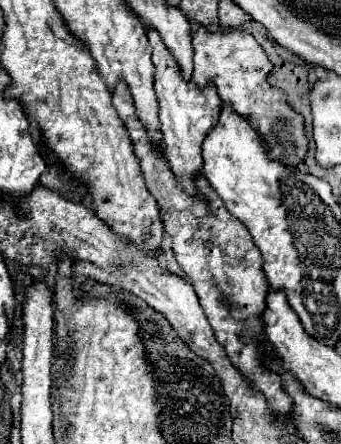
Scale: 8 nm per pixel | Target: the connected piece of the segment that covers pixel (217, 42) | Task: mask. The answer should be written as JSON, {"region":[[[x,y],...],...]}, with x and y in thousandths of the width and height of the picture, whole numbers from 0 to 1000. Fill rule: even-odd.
{"region":[[[566,56],[566,106],[572,106],[572,155],[566,187],[595,196],[613,178],[630,187],[642,218],[672,227],[683,245],[724,264],[730,277],[754,291],[771,327],[783,327],[789,354],[830,363],[836,372],[865,376],[889,363],[900,345],[900,309],[889,295],[889,268],[842,236],[842,218],[830,205],[801,200],[783,187],[783,173],[801,155],[765,101],[730,70],[636,70],[613,74],[613,65],[589,65],[589,56]]]}

